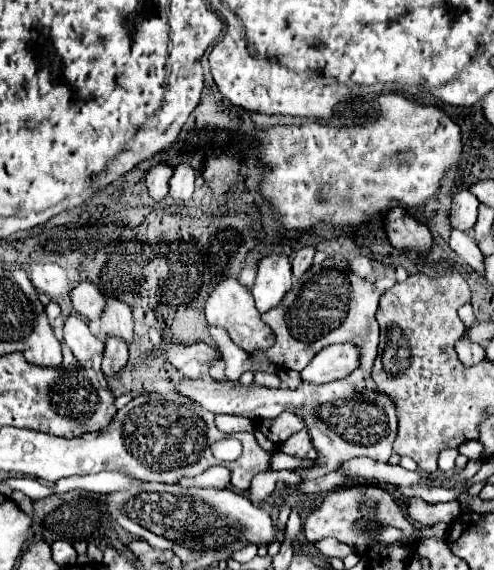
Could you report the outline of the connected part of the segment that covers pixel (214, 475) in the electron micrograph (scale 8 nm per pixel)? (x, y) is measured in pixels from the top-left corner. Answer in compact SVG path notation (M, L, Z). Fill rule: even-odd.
M213 466L203 474L191 480L185 480L185 484L199 486L199 488L227 488L230 486L230 471L225 466Z

